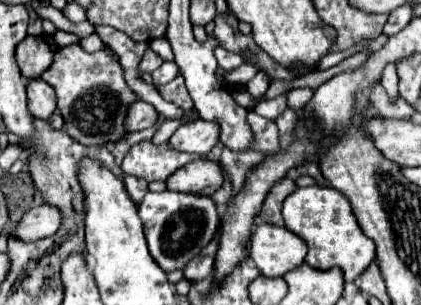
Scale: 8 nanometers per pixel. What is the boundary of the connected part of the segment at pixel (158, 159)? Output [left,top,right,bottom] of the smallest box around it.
[121,140,207,182]

